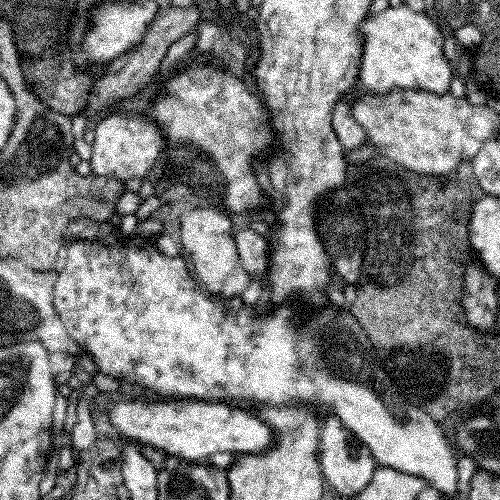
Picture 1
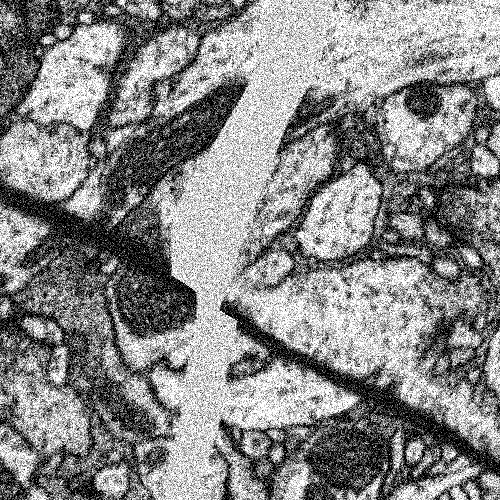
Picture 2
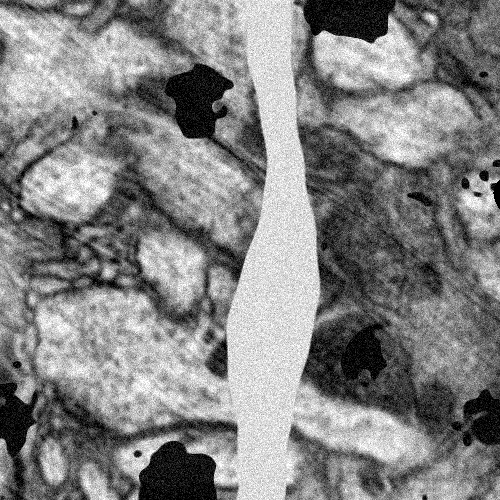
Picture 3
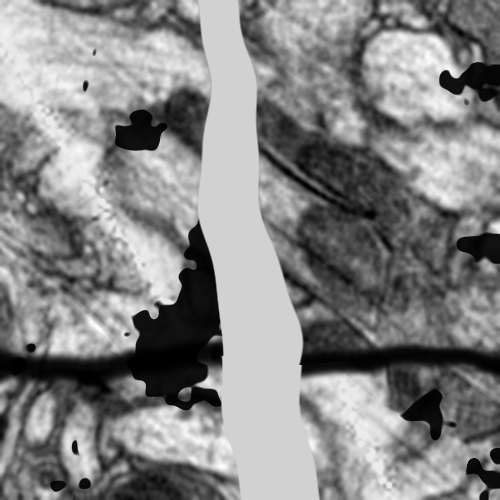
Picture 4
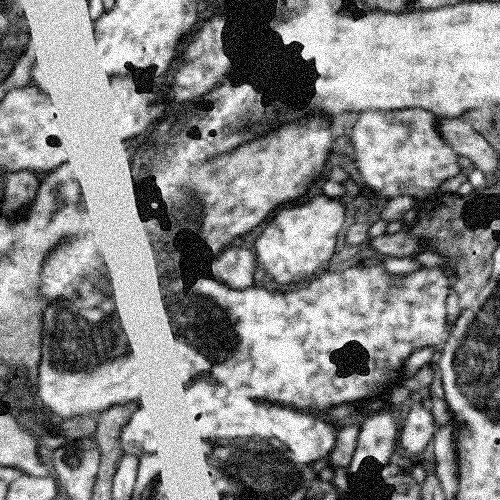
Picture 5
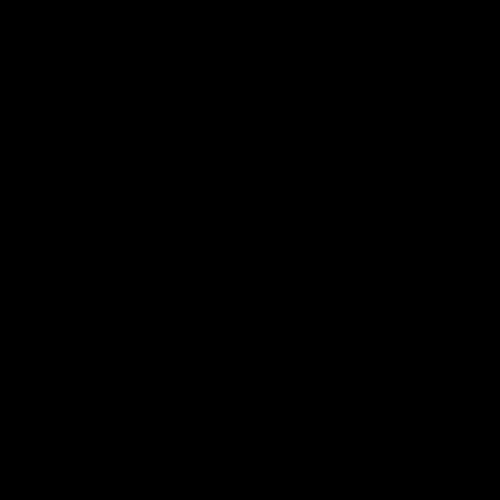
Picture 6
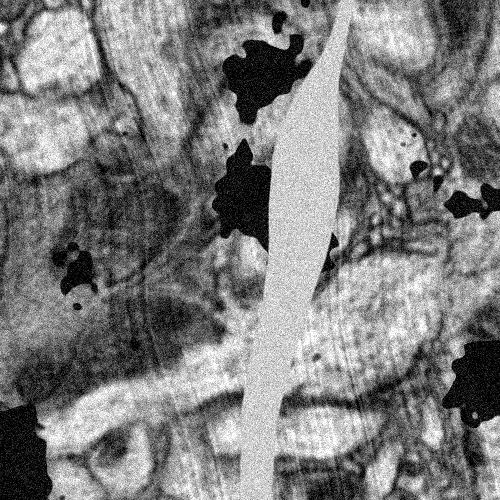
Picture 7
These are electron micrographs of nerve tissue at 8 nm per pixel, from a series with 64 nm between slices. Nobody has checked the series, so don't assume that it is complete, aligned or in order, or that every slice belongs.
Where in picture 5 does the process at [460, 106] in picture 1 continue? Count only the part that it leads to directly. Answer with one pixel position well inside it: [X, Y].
[31, 131]

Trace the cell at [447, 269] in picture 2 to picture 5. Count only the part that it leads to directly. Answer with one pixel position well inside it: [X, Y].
[402, 267]

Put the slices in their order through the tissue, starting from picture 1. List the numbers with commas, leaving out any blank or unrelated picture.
1, 7, 3, 4, 5, 2

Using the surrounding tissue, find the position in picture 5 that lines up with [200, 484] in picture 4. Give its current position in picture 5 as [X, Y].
[225, 449]

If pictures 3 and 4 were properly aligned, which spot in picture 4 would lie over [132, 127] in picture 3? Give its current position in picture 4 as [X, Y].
[119, 113]

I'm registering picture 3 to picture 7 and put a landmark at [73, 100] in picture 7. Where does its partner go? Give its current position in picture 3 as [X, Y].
[355, 95]

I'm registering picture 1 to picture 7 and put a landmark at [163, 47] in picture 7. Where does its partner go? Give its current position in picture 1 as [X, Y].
[294, 54]

